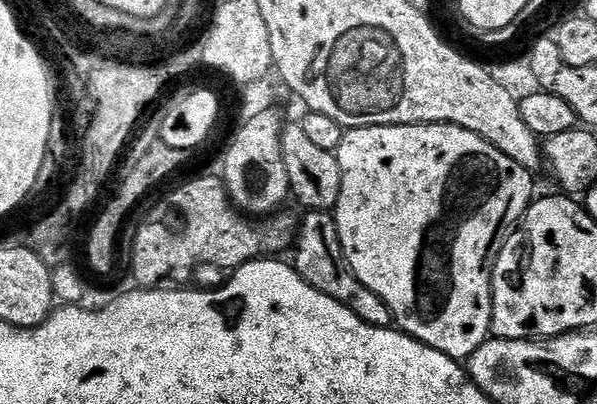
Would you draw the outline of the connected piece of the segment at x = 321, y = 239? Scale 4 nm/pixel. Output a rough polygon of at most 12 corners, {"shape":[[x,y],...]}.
{"shape":[[310,210],[291,265],[367,324],[392,327],[385,301],[349,267],[336,217]]}

